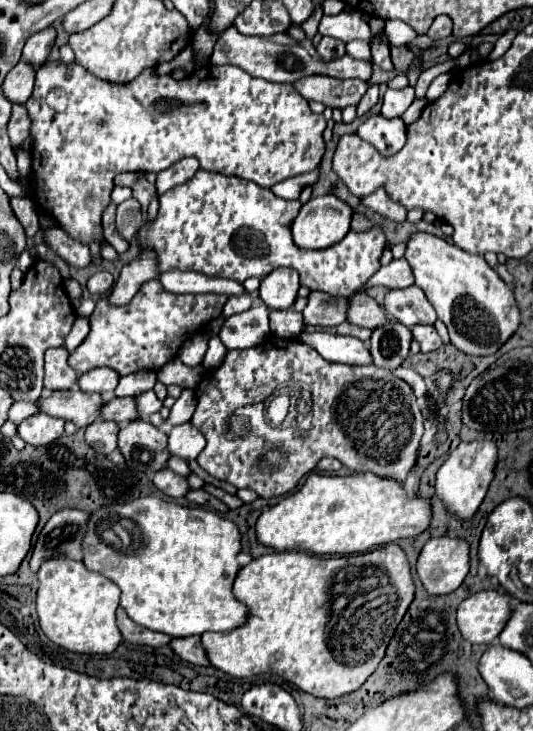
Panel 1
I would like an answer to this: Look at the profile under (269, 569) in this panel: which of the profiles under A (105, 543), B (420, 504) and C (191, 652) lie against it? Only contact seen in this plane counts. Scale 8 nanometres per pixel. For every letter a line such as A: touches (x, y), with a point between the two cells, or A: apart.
A: touches (236, 599)
B: touches (373, 549)
C: touches (205, 650)

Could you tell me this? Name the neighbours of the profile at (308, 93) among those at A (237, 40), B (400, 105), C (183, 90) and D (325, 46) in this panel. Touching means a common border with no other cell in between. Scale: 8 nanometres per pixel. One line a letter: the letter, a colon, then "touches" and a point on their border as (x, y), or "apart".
A: touches (330, 76)
B: apart
C: touches (299, 93)
D: apart

